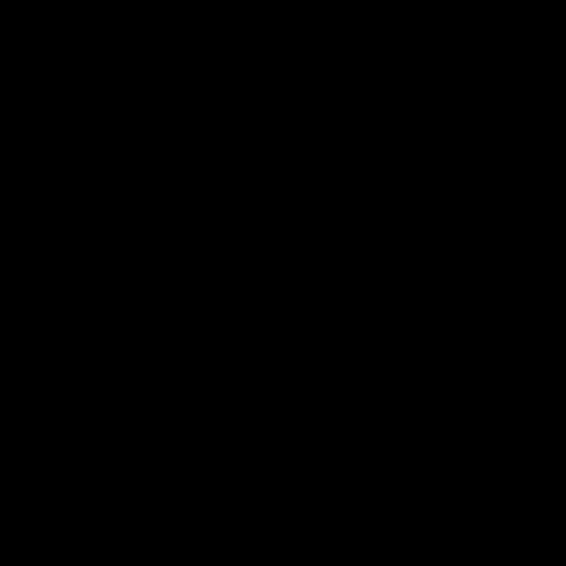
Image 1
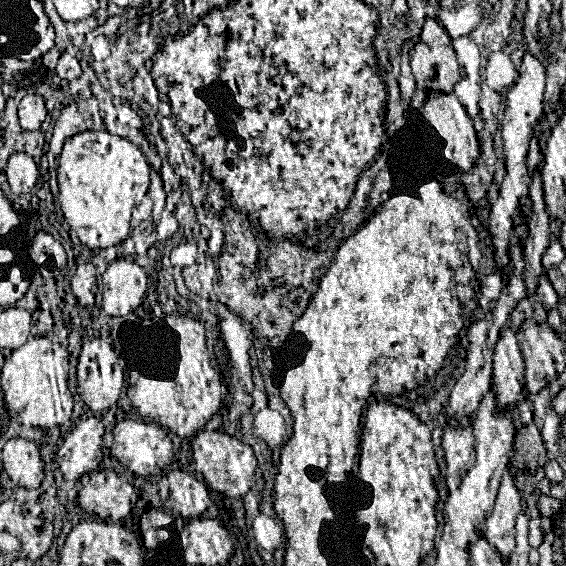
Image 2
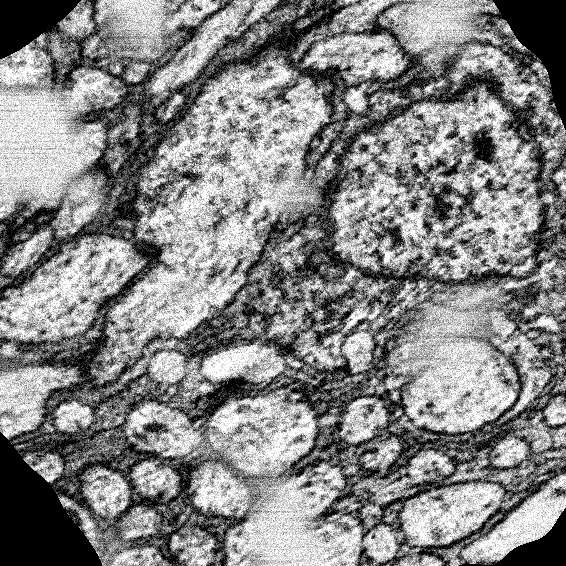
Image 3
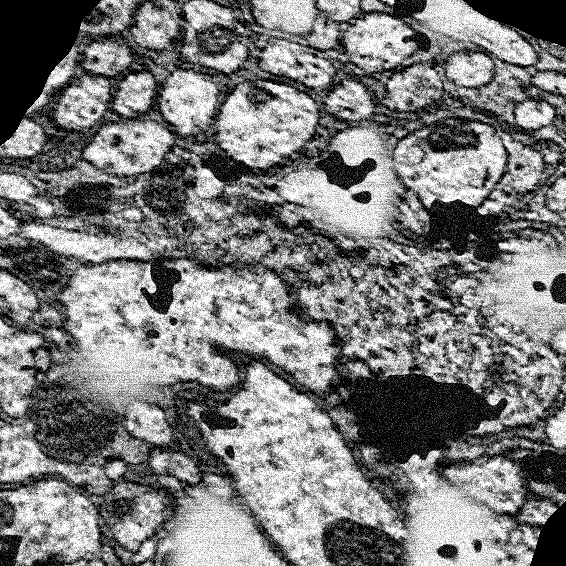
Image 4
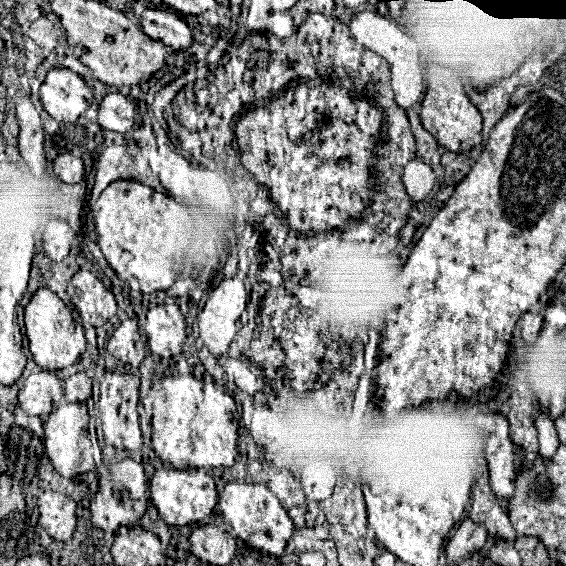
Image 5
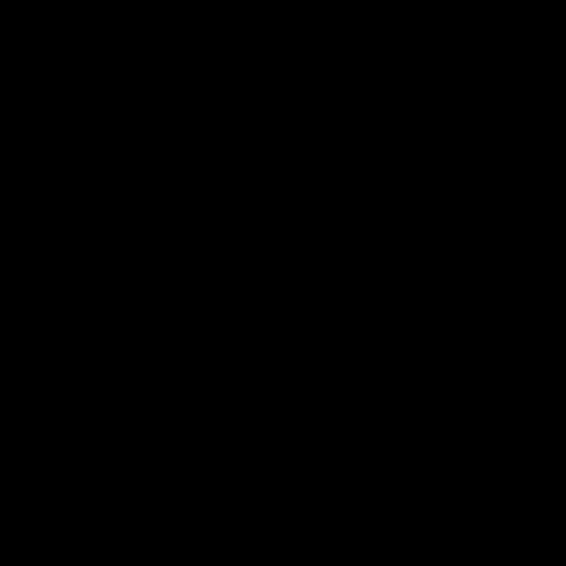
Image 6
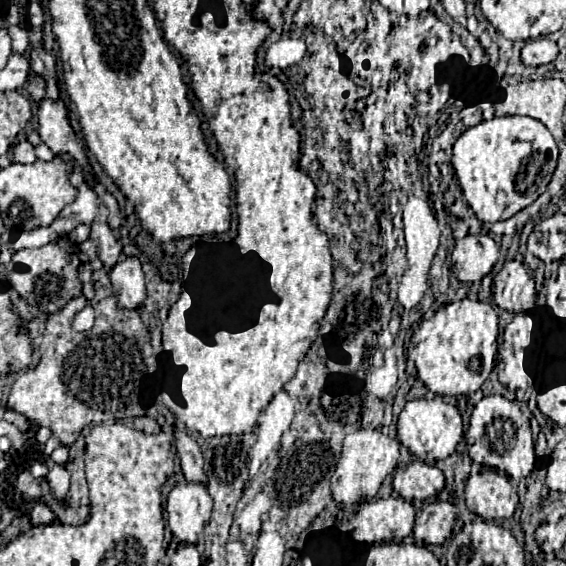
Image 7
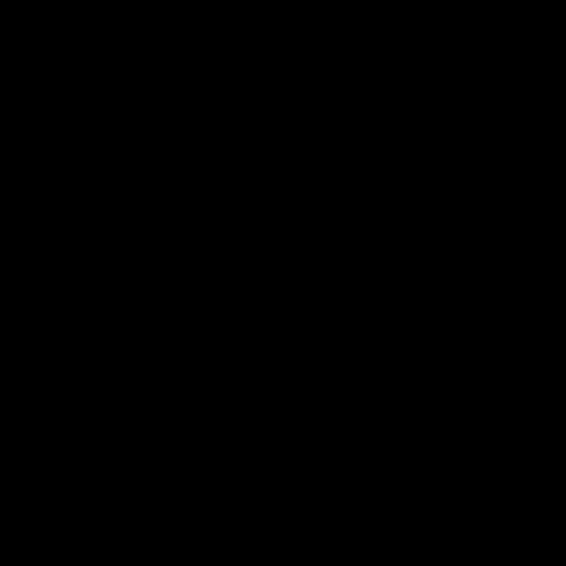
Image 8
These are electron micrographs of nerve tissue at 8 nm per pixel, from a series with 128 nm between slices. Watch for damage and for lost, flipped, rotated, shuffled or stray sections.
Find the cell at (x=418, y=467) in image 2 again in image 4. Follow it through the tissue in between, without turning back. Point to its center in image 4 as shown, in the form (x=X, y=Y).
(x=156, y=322)

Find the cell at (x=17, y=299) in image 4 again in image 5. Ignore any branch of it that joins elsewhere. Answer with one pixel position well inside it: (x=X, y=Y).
(x=471, y=537)

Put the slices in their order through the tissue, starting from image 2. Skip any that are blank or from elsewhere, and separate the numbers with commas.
2, 3, 5, 4, 7

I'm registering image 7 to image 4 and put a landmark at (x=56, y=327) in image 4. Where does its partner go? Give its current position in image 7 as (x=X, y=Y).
(x=174, y=438)

